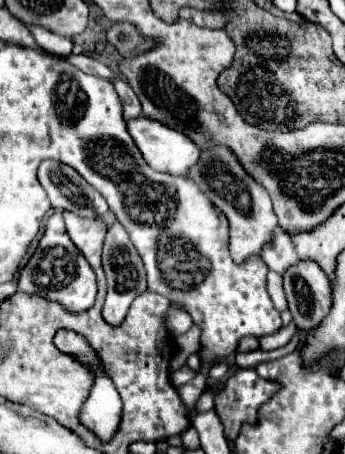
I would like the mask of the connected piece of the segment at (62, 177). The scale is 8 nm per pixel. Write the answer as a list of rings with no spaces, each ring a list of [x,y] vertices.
[[[43,160],[39,166],[39,182],[53,208],[69,210],[83,218],[97,218],[109,212],[105,198],[71,166]]]

